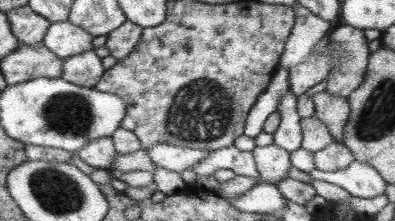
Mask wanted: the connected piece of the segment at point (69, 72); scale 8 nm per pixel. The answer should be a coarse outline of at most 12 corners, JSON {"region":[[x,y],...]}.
{"region":[[94,49],[63,59],[61,79],[95,87],[104,74]]}

